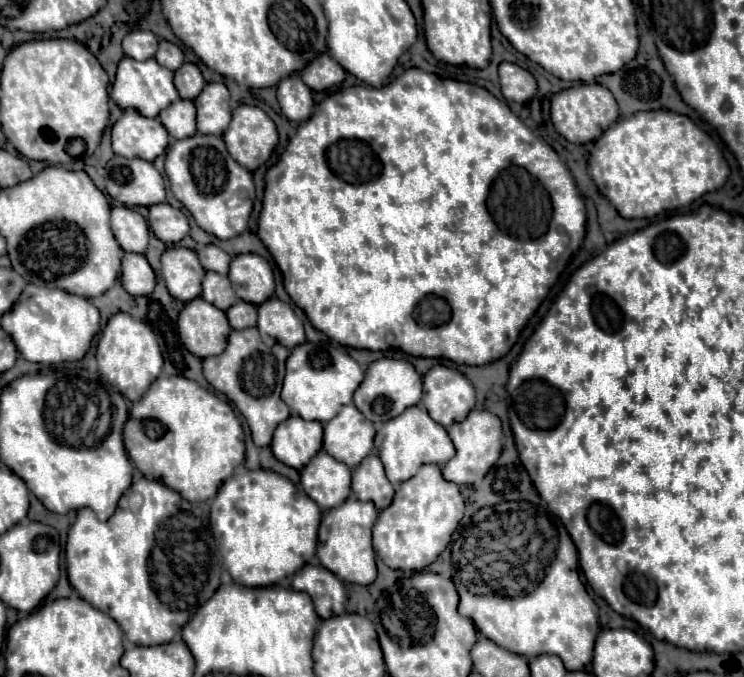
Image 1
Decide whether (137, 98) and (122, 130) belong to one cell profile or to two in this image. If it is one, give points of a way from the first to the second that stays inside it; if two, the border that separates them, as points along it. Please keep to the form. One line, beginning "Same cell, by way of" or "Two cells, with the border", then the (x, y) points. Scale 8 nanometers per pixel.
Two cells, with the border (123, 111), (128, 108), (135, 108), (136, 110), (138, 110), (138, 112), (142, 113), (142, 116), (147, 116), (150, 118), (159, 117)

